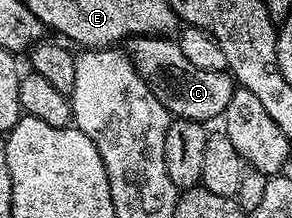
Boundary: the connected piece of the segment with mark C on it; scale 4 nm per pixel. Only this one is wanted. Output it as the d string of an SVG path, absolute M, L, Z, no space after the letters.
M184 52L180 61L176 61L176 57L164 57L164 61L148 57L148 73L140 74L146 87L154 91L158 103L162 103L162 107L166 107L173 118L211 123L215 117L216 120L223 118L234 88L233 78L223 68L220 69L203 69L195 65L192 57Z

